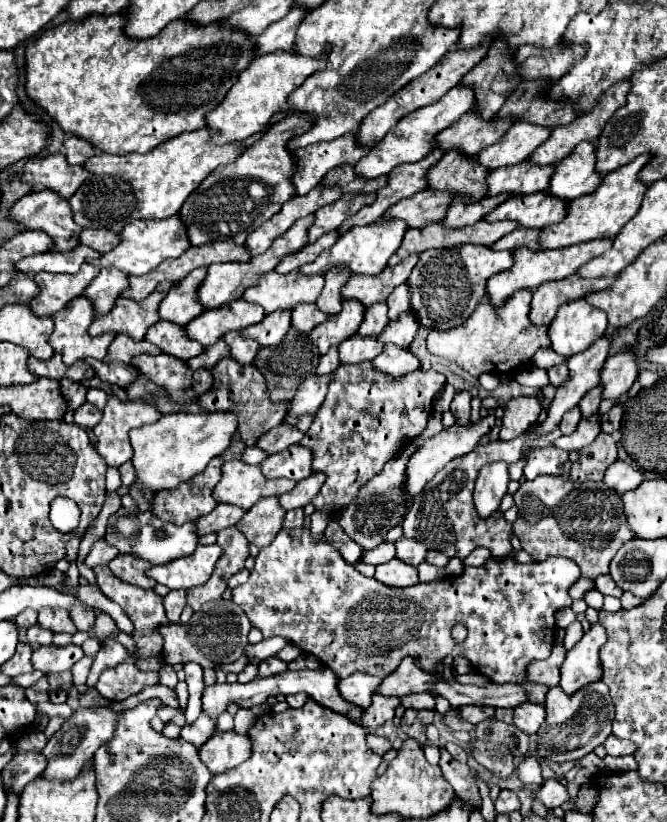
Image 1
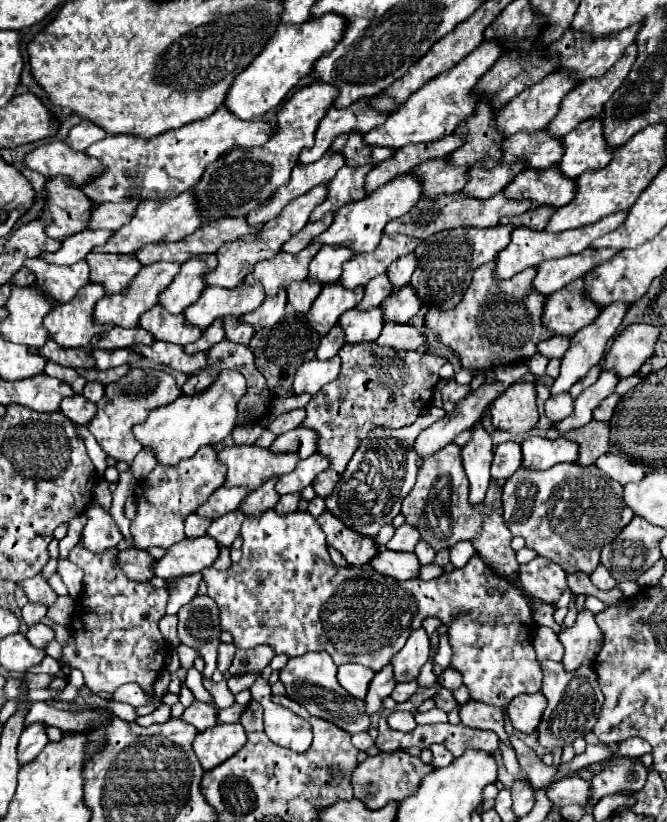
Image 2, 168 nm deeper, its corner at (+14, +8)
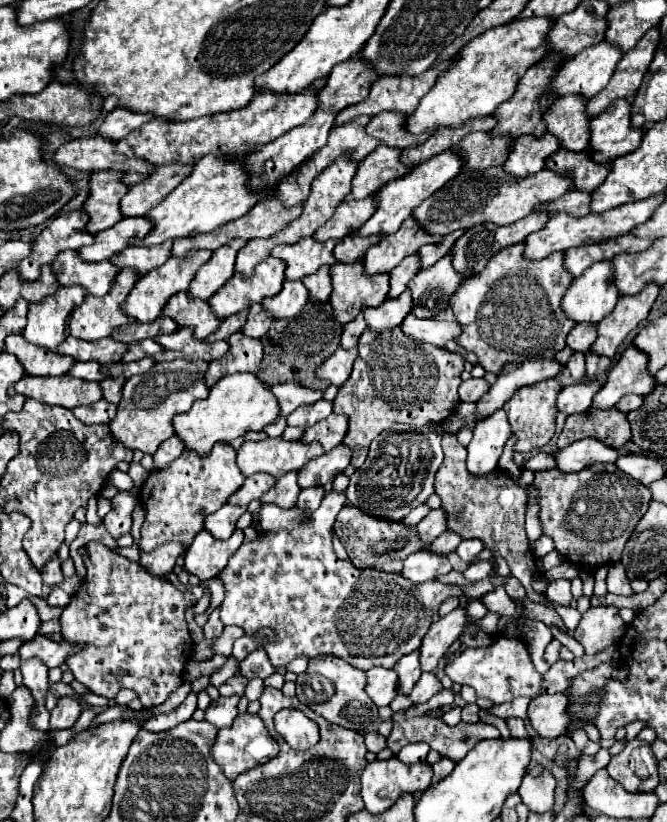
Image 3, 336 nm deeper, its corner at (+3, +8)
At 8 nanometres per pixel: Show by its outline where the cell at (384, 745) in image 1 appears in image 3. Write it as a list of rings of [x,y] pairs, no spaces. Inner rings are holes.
[[[367,732],[365,734],[365,746],[367,746],[369,752],[377,754],[377,752],[381,752],[385,748],[385,738],[379,736],[377,732]]]

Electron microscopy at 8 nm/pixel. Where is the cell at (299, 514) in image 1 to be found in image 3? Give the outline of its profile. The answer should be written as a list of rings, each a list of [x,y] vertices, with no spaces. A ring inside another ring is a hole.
[[[311,488],[311,490],[301,490],[301,494],[299,494],[299,498],[297,498],[297,508],[301,508],[301,510],[309,510],[309,512],[313,512],[317,506],[319,506],[319,502],[321,502],[321,498],[323,498],[323,488]]]

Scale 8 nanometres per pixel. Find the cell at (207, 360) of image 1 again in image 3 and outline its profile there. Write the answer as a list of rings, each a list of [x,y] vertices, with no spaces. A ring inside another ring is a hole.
[[[241,310],[241,312],[237,312],[235,316],[225,318],[225,320],[221,322],[219,330],[213,334],[213,338],[215,338],[215,340],[227,340],[231,334],[241,332],[241,328],[245,326],[245,320],[247,320],[247,310]]]

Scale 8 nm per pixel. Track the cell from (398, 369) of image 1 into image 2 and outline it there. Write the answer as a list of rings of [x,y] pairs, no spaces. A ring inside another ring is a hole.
[[[388,320],[376,342],[384,346],[392,346],[396,350],[418,350],[426,344],[426,336],[412,324],[396,324]]]

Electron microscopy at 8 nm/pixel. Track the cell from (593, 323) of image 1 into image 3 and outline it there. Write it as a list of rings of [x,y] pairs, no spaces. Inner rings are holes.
[[[611,262],[593,264],[571,282],[561,300],[565,316],[577,324],[597,324],[609,316],[619,300],[619,292],[611,280]]]

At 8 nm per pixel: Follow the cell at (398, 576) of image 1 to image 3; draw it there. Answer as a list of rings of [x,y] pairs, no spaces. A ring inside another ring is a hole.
[[[423,550],[423,552],[411,554],[403,560],[401,574],[407,580],[419,584],[419,582],[435,580],[437,576],[447,574],[449,570],[451,570],[451,564],[449,564],[447,556],[439,556],[439,554],[433,554],[429,550]]]

